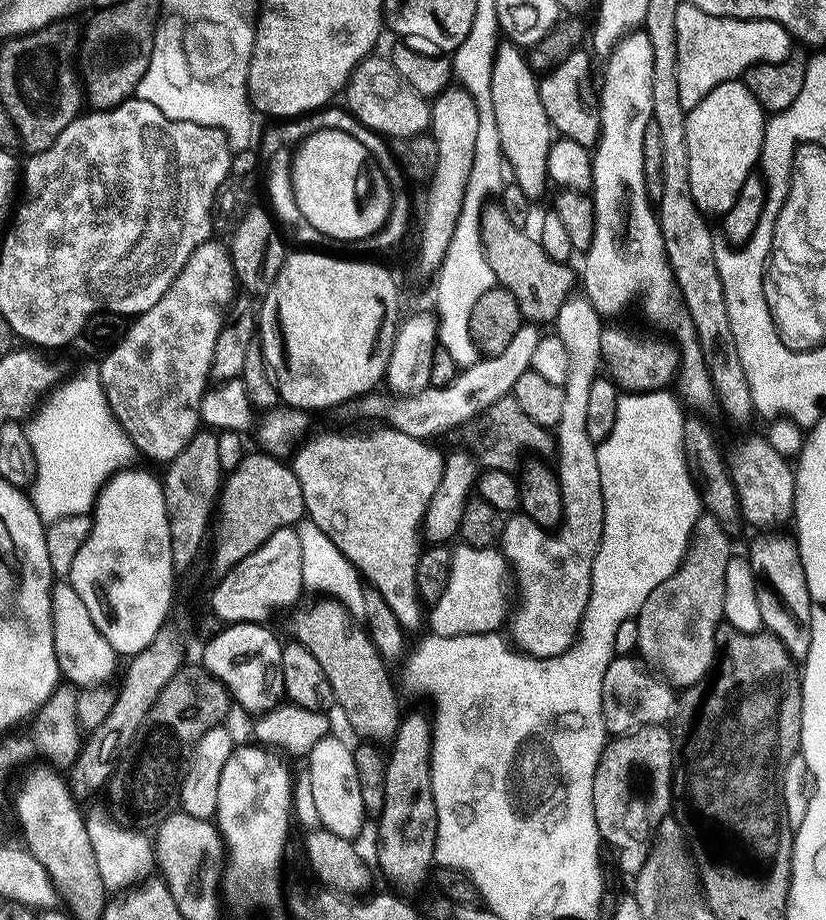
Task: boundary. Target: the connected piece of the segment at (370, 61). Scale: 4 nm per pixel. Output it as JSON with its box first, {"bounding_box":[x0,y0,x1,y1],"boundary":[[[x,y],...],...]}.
{"bounding_box":[346,54,432,142],"boundary":[[[373,54],[356,67],[356,72],[348,82],[346,97],[348,108],[356,115],[360,124],[365,124],[372,132],[380,136],[389,136],[392,140],[407,142],[415,136],[423,136],[432,127],[432,104],[398,74],[391,59]]]}

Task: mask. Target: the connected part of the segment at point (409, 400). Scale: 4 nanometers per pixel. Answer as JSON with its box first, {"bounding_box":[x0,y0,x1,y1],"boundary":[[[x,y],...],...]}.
{"bounding_box":[387,326,541,441],"boundary":[[[521,326],[516,337],[505,346],[503,352],[480,358],[484,360],[478,361],[473,368],[466,369],[449,388],[429,386],[419,394],[396,398],[388,408],[387,423],[398,432],[429,441],[436,438],[432,436],[440,436],[462,424],[470,423],[475,416],[483,417],[498,401],[515,393],[518,378],[525,376],[532,367],[535,348],[541,339],[539,327]]]}

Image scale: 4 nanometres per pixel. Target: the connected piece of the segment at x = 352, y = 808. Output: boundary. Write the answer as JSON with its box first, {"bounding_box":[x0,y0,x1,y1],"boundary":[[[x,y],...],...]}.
{"bounding_box":[306,734,364,841],"boundary":[[[330,734],[306,757],[308,777],[306,783],[313,791],[314,807],[317,810],[315,819],[319,827],[338,838],[359,841],[364,832],[364,795],[358,778],[356,753],[344,740],[339,740],[336,734]]]}

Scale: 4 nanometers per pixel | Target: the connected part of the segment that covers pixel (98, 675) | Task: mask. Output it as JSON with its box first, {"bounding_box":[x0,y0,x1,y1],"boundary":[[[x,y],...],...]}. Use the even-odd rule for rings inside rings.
{"bounding_box":[52,582,118,690],"boundary":[[[60,582],[55,585],[52,594],[52,613],[56,619],[56,653],[60,659],[60,668],[65,677],[68,676],[77,689],[83,690],[96,685],[107,685],[116,676],[118,657],[114,646],[94,626],[94,618],[90,618],[90,610],[86,610],[86,602],[78,598],[71,583]]]}

